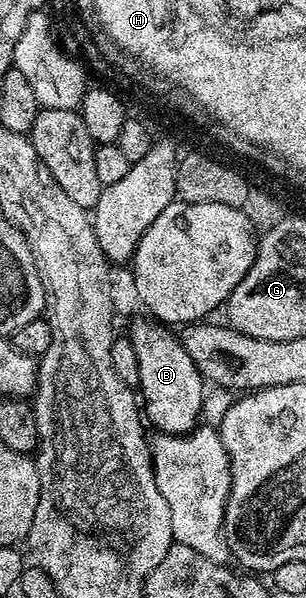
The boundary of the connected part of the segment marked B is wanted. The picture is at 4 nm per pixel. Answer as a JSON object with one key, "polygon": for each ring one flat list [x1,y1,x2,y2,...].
{"polygon":[[141,316,131,323,128,336,139,364,137,388,144,402,145,420,149,424,151,421,158,433,190,433,199,424,198,416,202,413,204,378,173,328,157,319]]}

